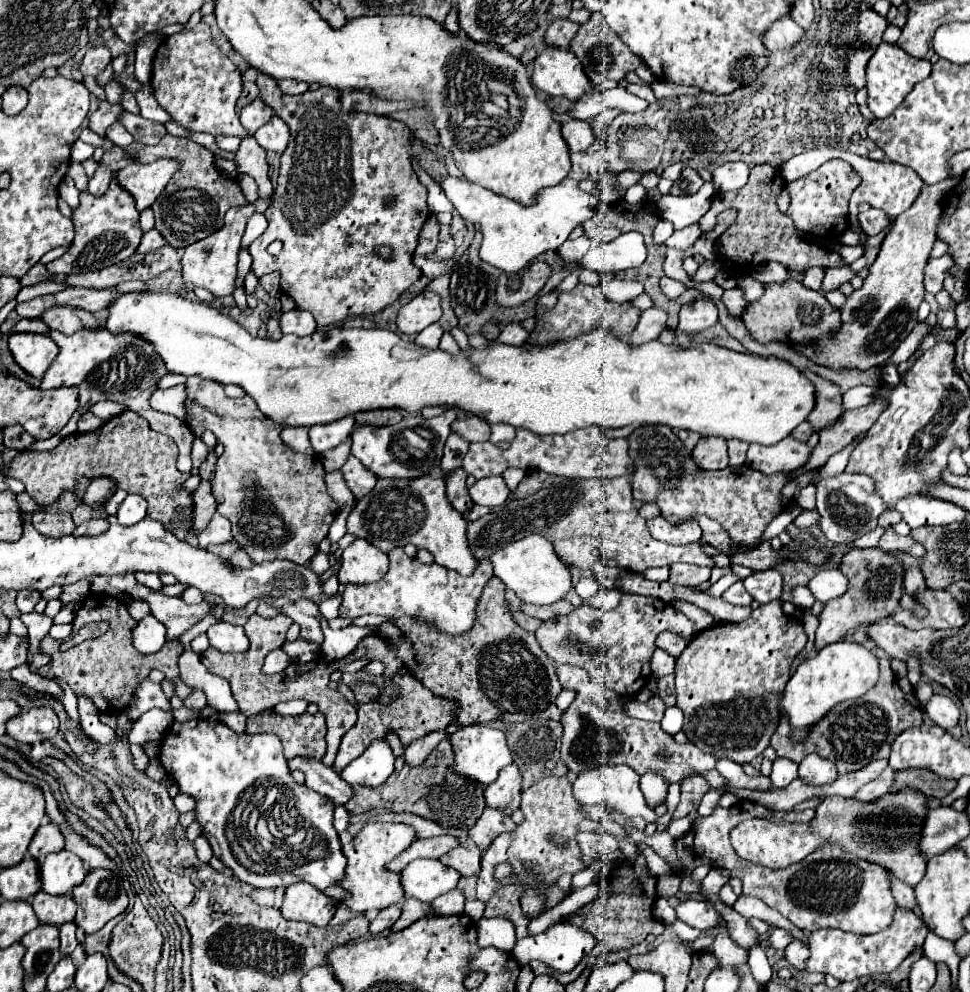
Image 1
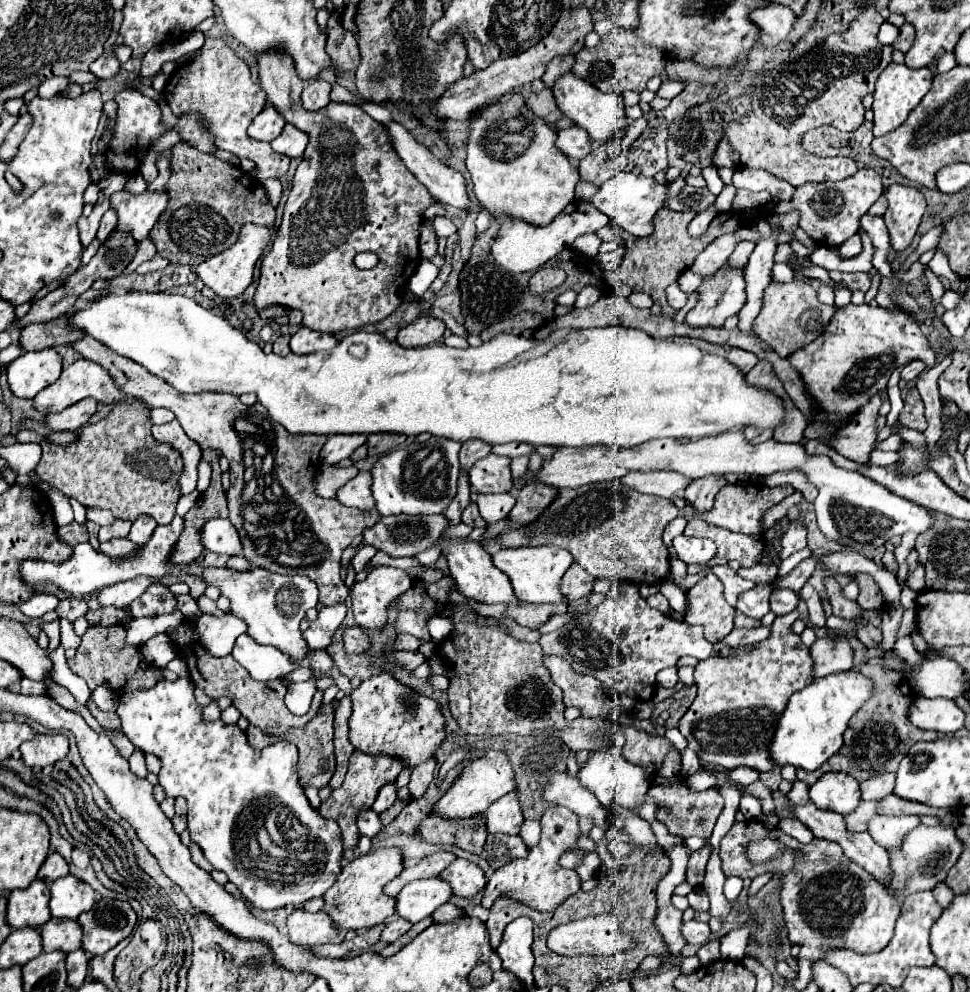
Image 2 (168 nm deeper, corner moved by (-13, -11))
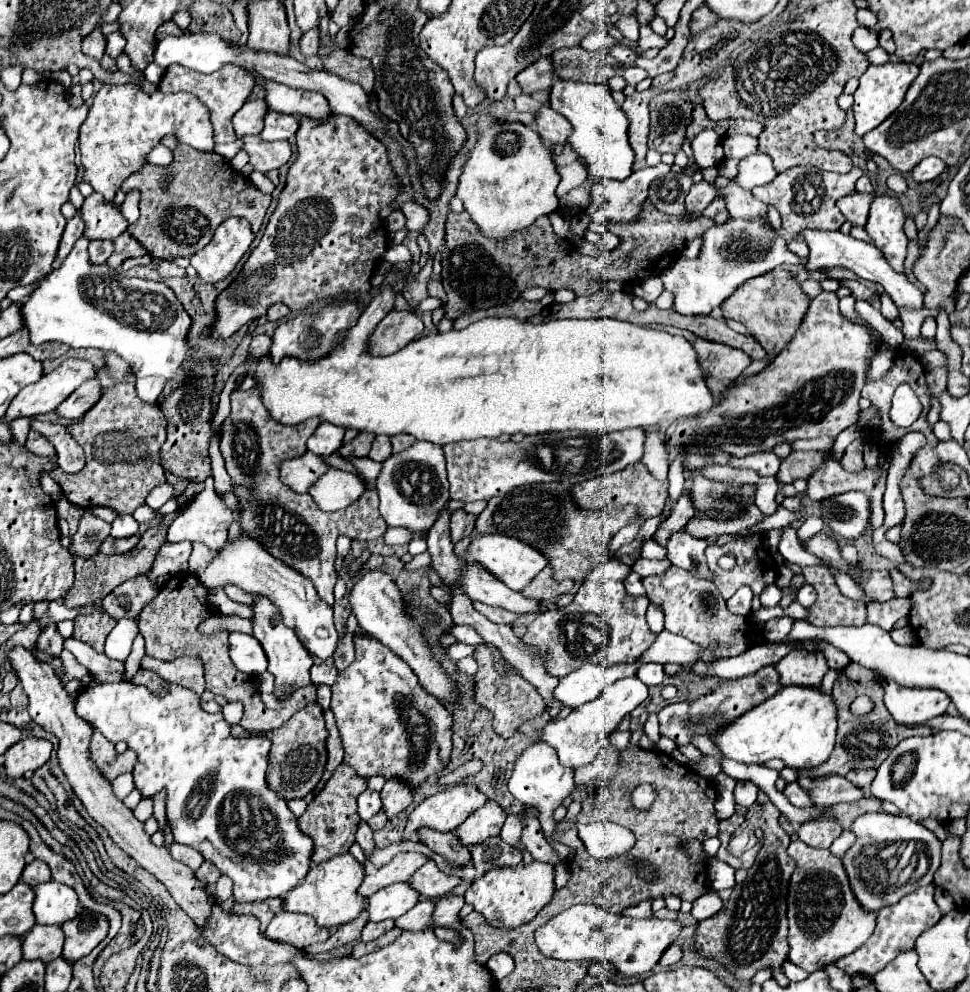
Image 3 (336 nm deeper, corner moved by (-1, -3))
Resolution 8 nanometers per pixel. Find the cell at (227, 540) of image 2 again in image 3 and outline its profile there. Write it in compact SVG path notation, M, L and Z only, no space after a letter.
M212 478L206 480L206 490L198 494L170 524L166 540L174 542L202 542L208 548L222 548L228 540L228 526L234 512L216 496Z

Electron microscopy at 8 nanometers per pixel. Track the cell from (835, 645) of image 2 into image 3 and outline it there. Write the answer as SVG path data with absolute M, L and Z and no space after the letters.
M790 650L776 664L780 686L808 686L820 688L824 674L828 672L828 664L822 652L806 652L806 650Z

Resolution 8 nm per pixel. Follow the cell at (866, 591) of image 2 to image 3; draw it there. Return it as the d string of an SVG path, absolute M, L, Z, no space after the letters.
M876 570L866 572L866 580L862 580L860 586L864 588L866 596L872 600L886 602L886 600L894 598L894 584L886 570L884 572L876 572Z

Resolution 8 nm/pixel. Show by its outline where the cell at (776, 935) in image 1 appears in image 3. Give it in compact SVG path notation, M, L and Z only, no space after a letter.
M934 884L922 886L918 890L914 890L912 894L906 894L898 904L894 906L886 906L880 912L880 924L876 924L874 934L862 944L862 948L858 948L856 952L852 952L850 956L844 956L836 962L836 966L840 970L844 970L846 974L854 976L854 974L864 974L864 976L874 976L876 972L880 972L888 962L892 962L900 952L912 950L916 944L916 938L926 930L932 928L940 918L942 912L934 902Z

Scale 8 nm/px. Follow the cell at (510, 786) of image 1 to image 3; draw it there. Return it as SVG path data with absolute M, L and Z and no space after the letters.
M486 802L462 826L456 828L458 840L466 848L482 844L486 838L500 834L504 820L506 820L506 812L502 812L502 808L496 802Z

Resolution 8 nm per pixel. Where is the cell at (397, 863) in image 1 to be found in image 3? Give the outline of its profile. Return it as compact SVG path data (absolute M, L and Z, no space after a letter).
M408 852L408 854L398 854L394 856L386 866L382 866L376 874L366 876L362 880L362 886L358 888L358 894L364 898L370 898L374 892L396 884L396 882L410 882L412 874L426 862L424 856Z

